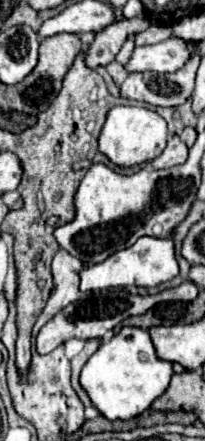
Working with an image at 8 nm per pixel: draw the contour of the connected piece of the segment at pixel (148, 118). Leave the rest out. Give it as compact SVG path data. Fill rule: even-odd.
M114 106L108 112L106 124L100 132L98 150L104 156L108 156L108 160L114 162L116 166L132 168L158 158L166 146L166 136L168 136L166 122L154 110L148 110L142 106Z

